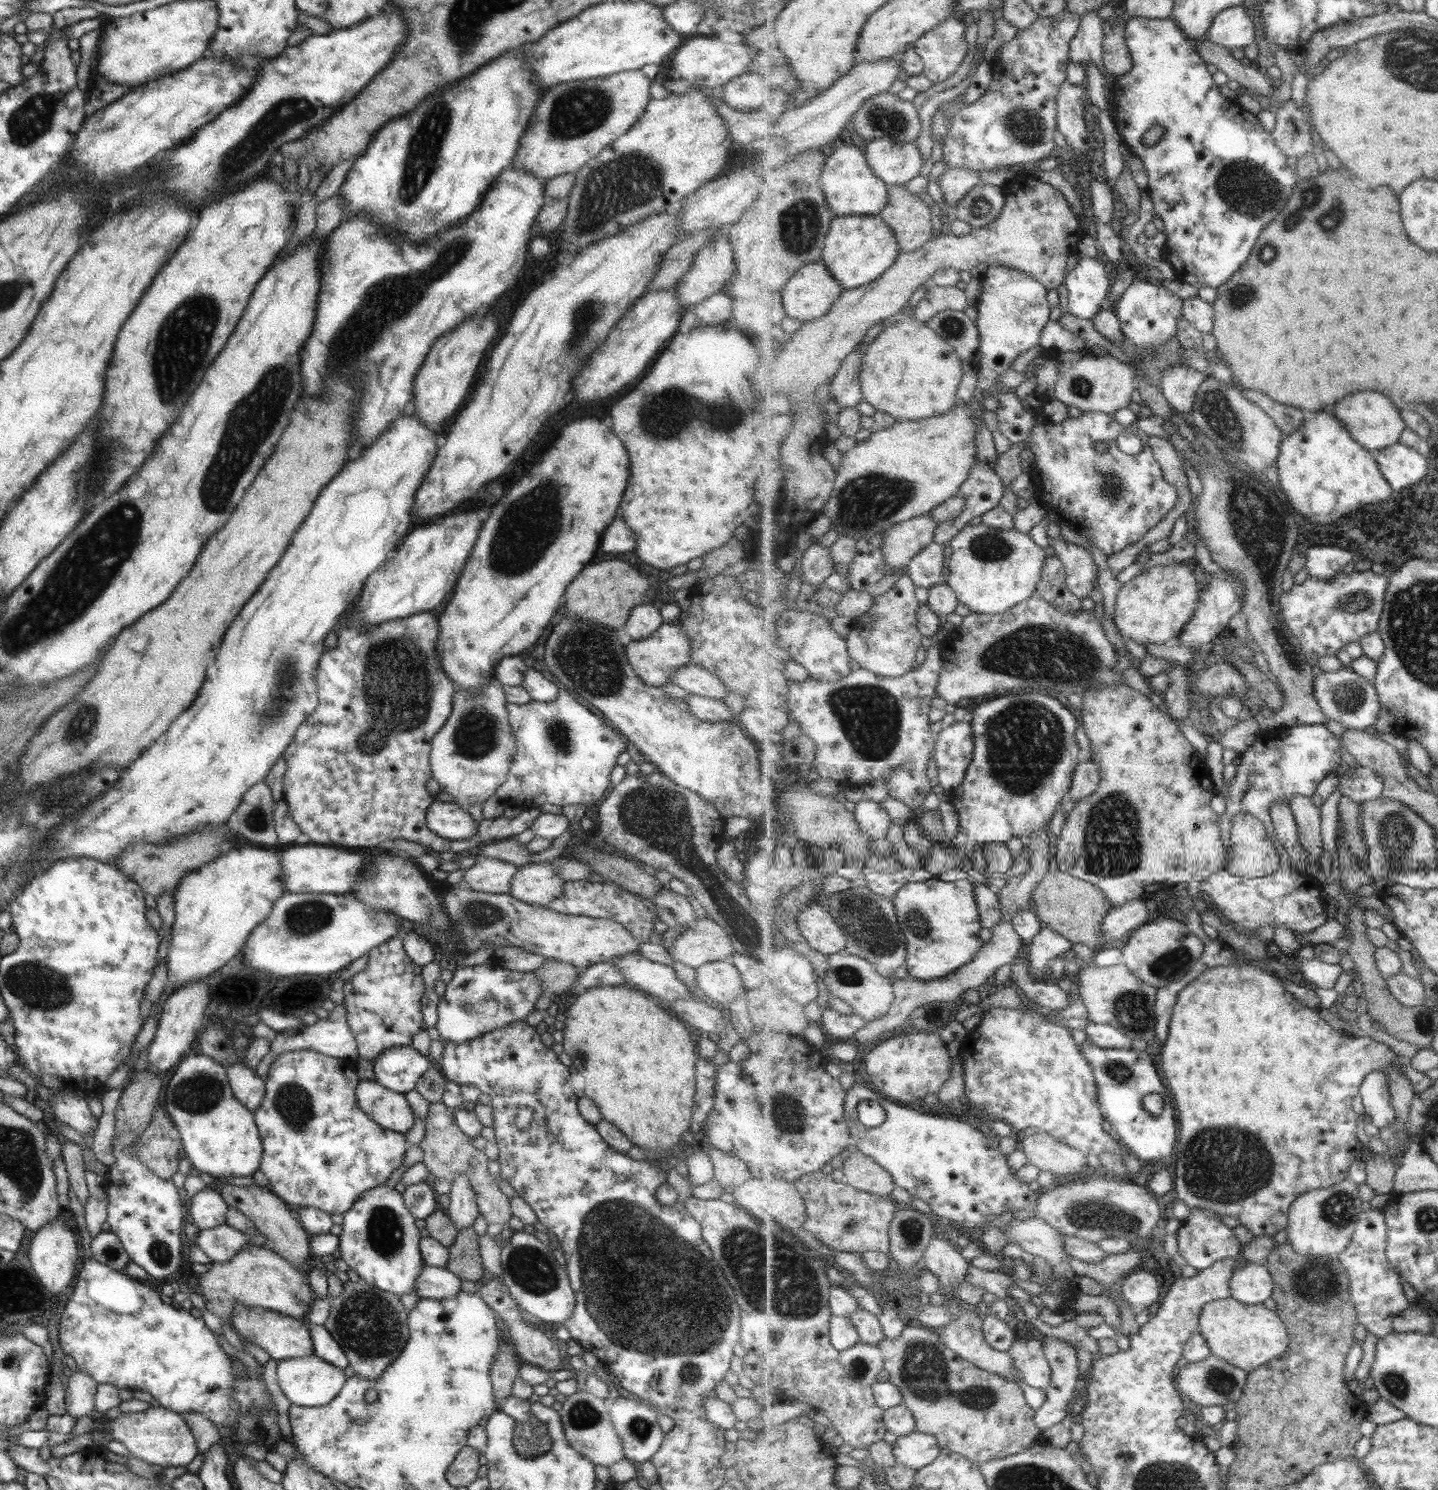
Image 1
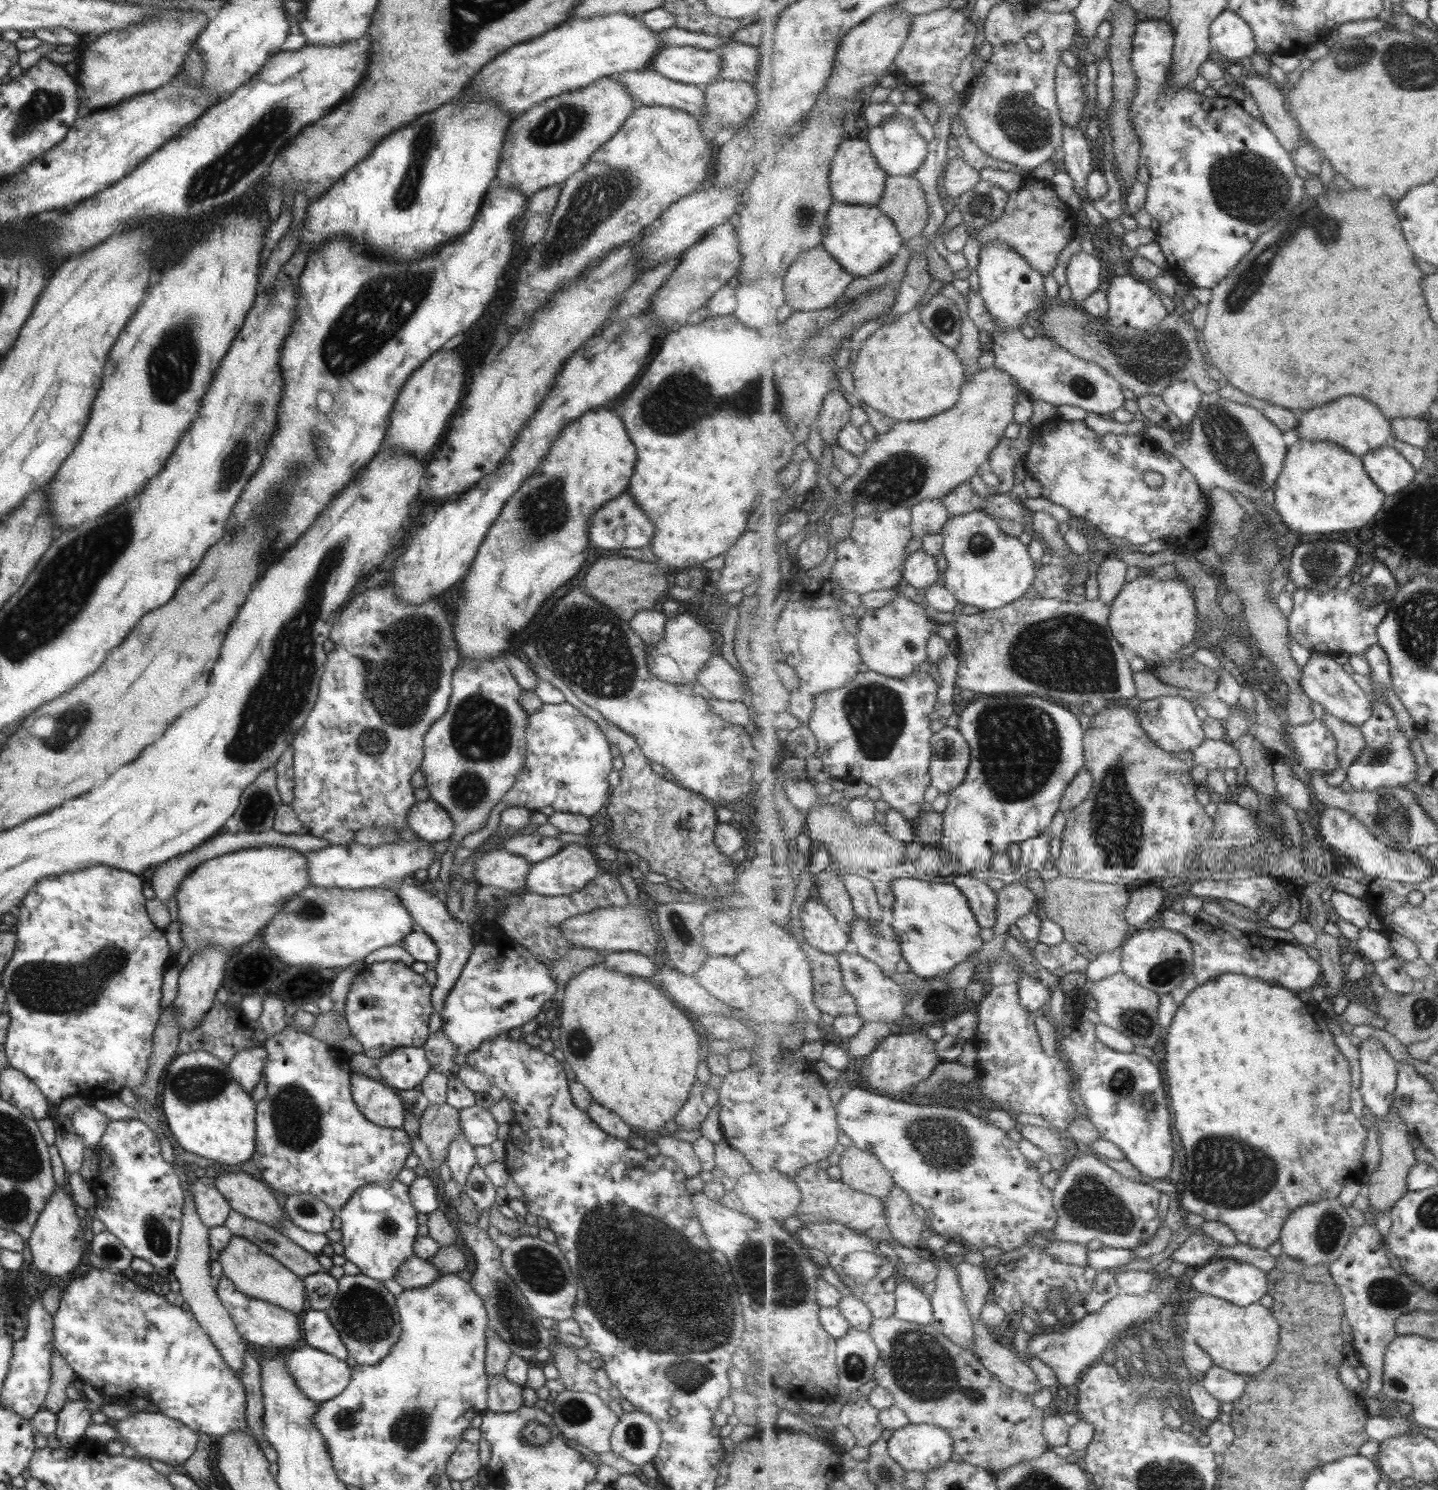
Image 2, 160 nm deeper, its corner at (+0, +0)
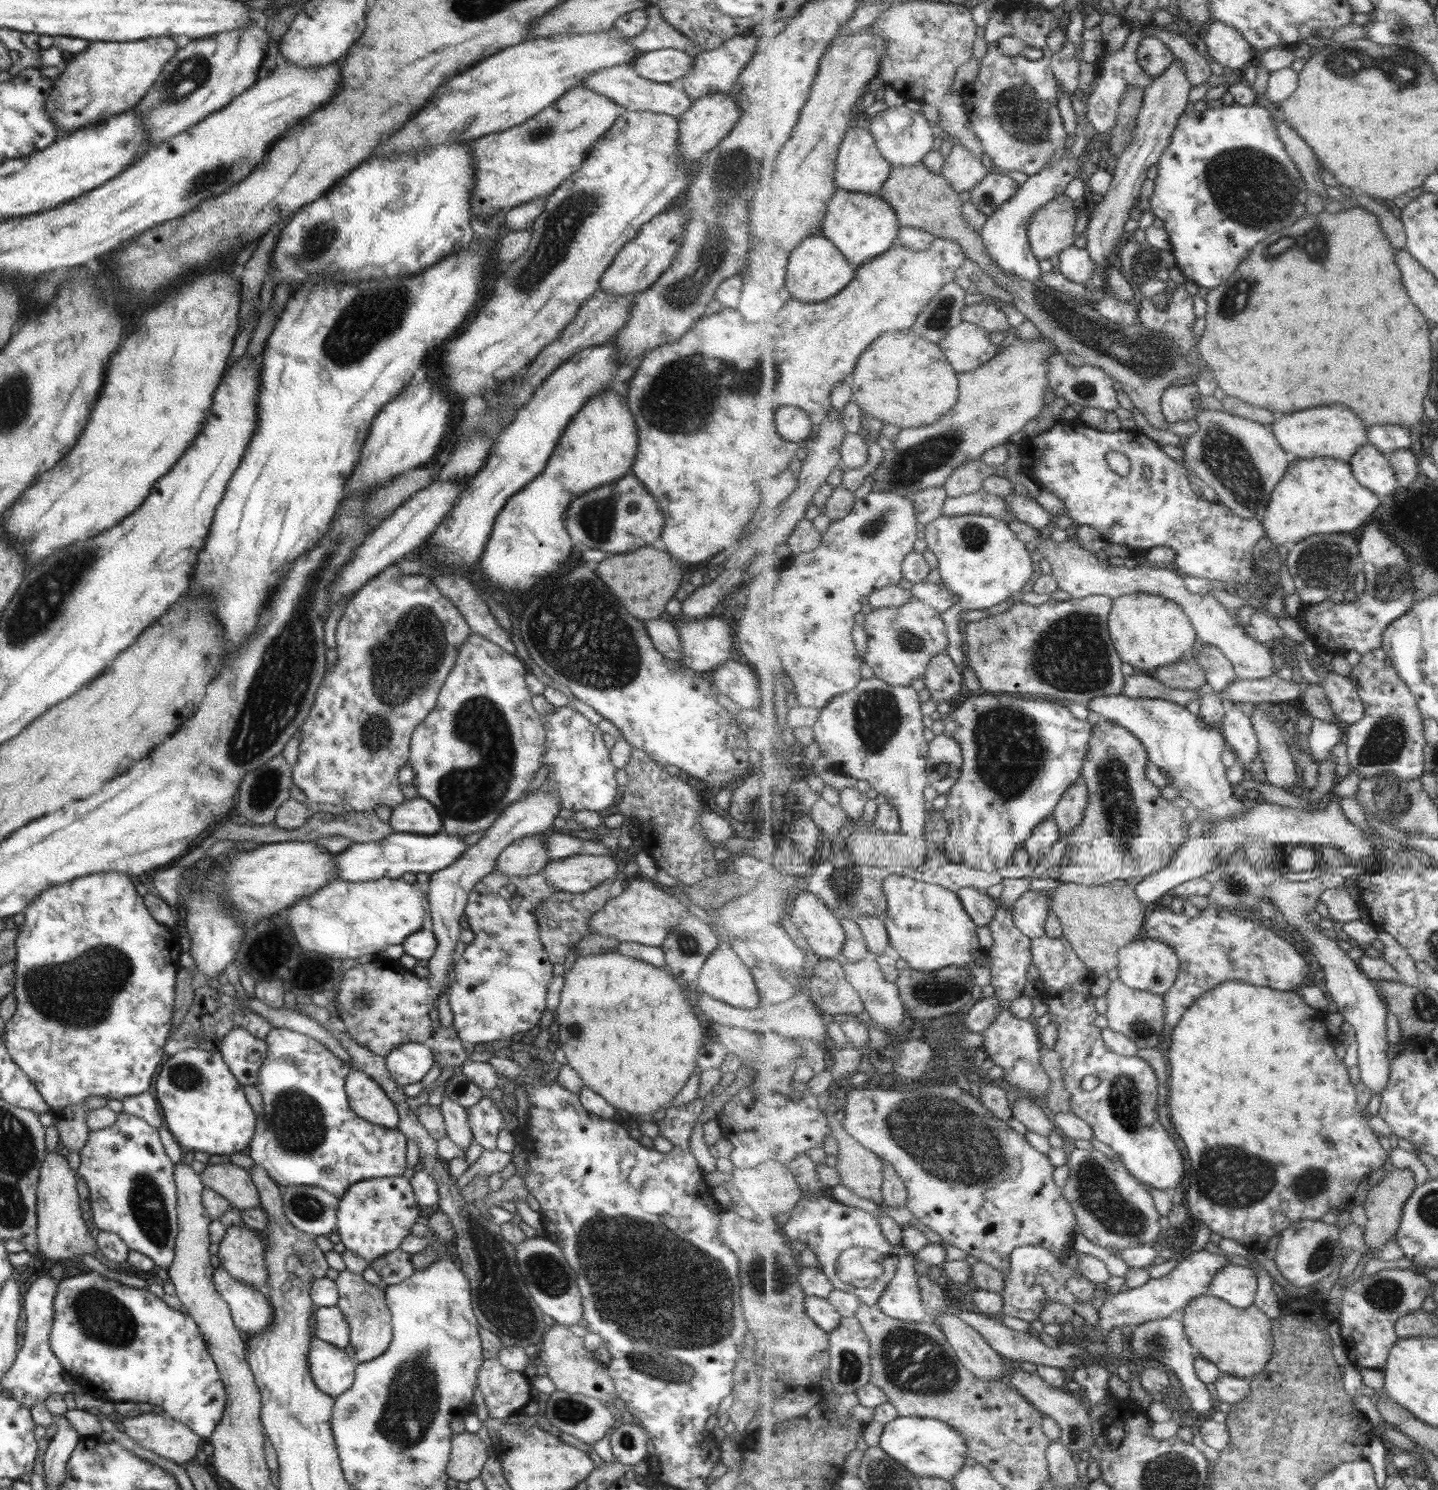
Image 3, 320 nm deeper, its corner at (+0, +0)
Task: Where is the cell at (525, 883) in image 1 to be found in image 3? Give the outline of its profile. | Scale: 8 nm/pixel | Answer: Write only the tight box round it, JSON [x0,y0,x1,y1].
[543,854,618,893]

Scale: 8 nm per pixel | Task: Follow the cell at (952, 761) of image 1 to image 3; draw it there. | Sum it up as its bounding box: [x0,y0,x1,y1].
[927,733,963,794]

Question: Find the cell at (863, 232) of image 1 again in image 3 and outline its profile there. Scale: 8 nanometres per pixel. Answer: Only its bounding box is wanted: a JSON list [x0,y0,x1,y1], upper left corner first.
[822,187,902,266]

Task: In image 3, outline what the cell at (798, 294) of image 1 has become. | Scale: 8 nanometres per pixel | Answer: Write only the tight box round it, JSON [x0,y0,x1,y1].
[784,232,856,302]

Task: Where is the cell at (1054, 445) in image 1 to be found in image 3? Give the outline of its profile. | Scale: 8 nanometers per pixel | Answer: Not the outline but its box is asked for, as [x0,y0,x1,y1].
[1019,422,1266,586]

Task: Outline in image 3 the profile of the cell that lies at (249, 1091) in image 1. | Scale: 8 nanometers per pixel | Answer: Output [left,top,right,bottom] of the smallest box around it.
[218,1027,266,1087]

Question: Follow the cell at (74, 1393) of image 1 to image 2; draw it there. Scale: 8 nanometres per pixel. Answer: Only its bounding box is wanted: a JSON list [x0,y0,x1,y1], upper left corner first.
[54,1394,91,1448]

